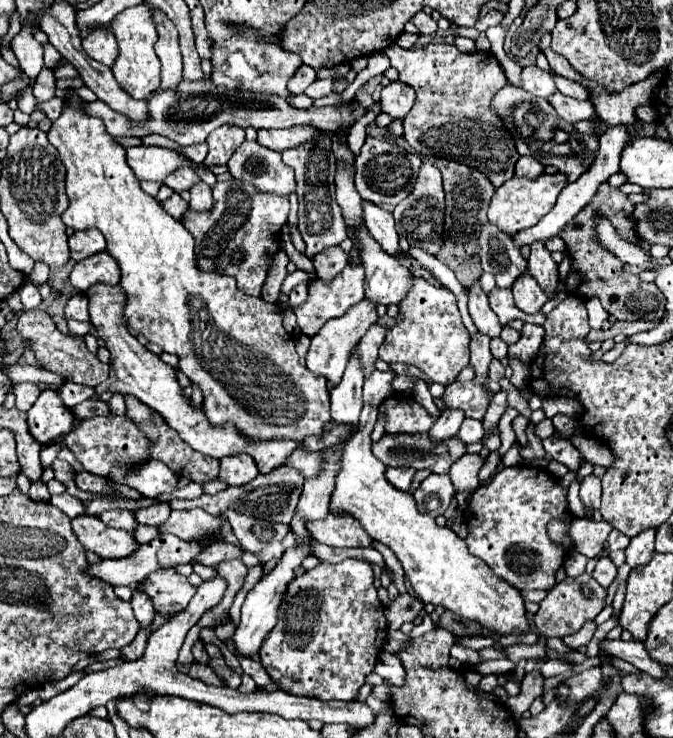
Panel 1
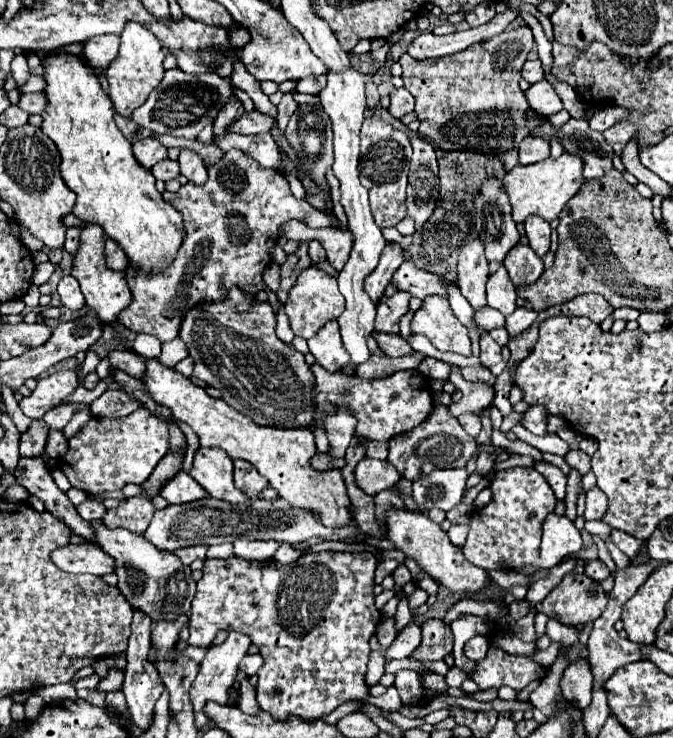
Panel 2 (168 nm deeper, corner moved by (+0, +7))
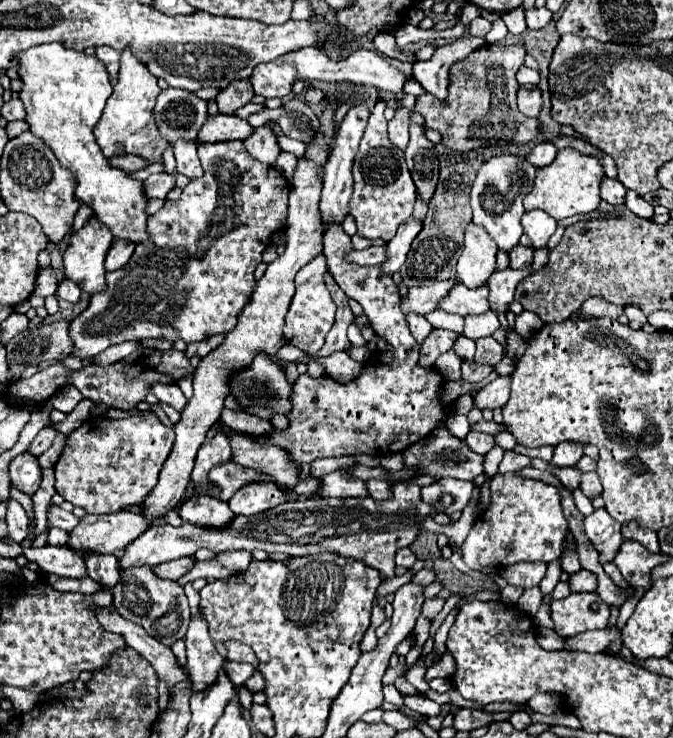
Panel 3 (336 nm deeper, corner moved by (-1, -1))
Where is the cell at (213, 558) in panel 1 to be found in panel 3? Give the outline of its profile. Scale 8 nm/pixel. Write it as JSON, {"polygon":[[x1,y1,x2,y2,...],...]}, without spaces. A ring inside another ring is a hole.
{"polygon":[[178,558,178,560,170,560,166,564,160,564,154,568,154,572,160,576,160,578,170,578,170,580,178,580,182,578,186,572,190,572,190,568,194,568,196,564,196,558]]}

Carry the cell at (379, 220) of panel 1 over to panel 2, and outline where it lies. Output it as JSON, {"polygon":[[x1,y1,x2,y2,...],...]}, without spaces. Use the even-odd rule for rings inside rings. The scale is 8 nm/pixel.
{"polygon":[[449,286,449,304,451,304,455,316,459,318,459,322,461,322,463,326,475,328,479,334,487,334,487,330,483,330,483,328,479,328,479,326,473,324,473,308,471,308,471,304,463,298,463,294,459,292,459,288,455,288,455,286]]}

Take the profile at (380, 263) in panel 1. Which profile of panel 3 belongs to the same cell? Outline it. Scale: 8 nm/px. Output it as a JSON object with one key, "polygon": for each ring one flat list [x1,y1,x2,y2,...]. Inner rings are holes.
{"polygon":[[456,284,438,302,438,308,446,310,446,312,452,312,452,314,460,314,460,316,484,314,490,308,486,296,488,296,488,288,486,286,478,288,478,290,470,290,464,284]]}

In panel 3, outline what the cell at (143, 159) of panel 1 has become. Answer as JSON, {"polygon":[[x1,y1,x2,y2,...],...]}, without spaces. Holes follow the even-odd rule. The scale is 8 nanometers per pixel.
{"polygon":[[126,154,126,156,118,158,118,160,112,160,112,164,116,164,118,168,122,168,126,172,138,172,138,170,148,166,146,160,142,160,140,156,134,156,134,154]]}

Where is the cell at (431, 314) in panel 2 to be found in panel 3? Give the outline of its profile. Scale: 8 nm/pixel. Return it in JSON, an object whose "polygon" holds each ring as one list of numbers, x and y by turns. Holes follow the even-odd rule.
{"polygon":[[458,336,458,340,454,340,452,350,462,358,462,360,472,360,474,358,474,340,466,338,466,336]]}

